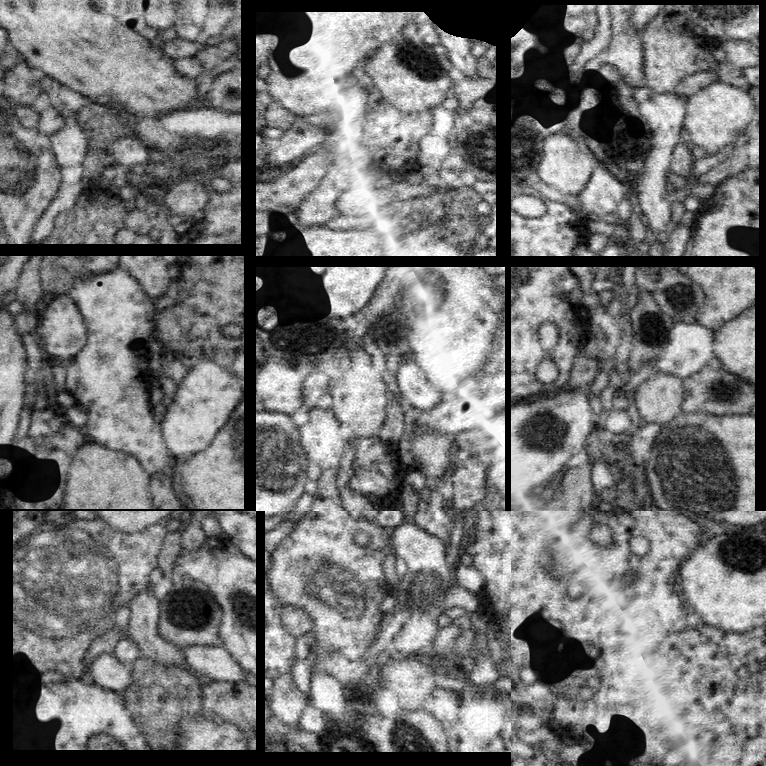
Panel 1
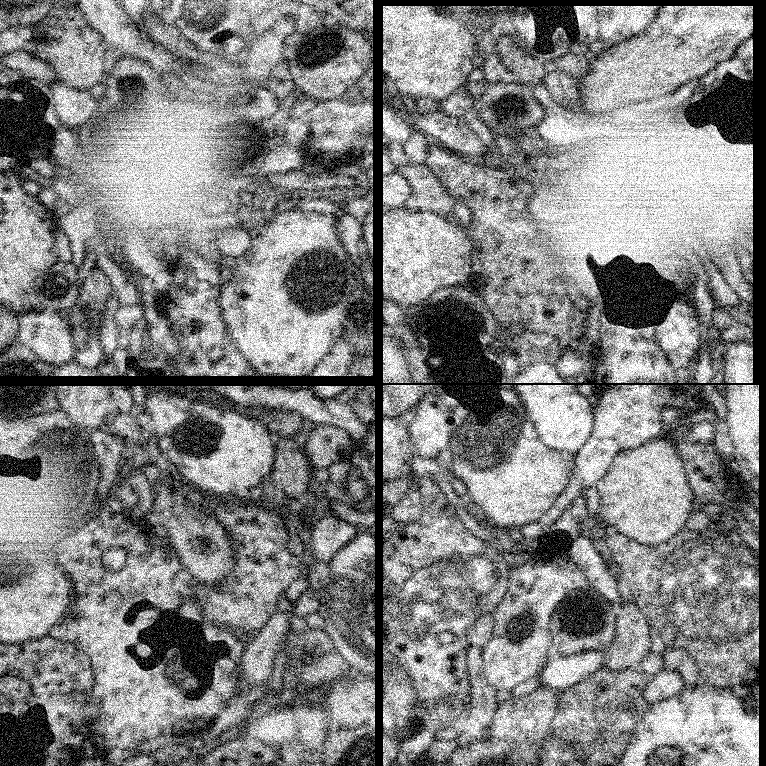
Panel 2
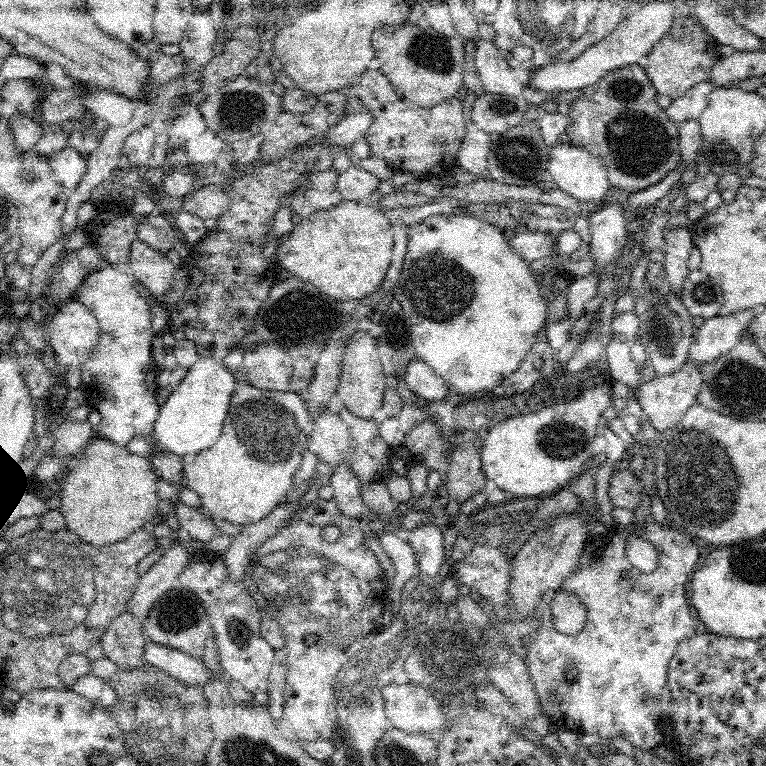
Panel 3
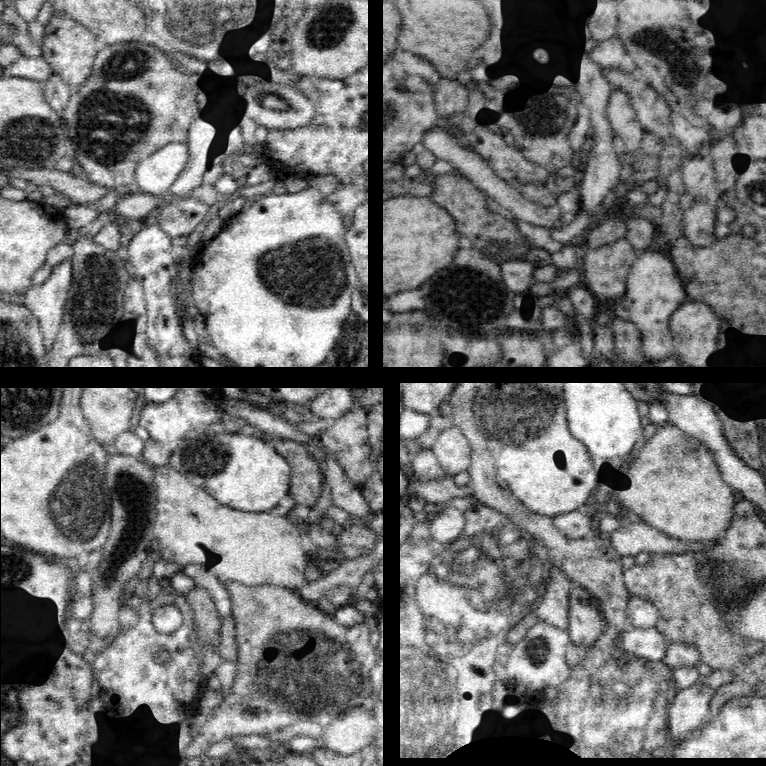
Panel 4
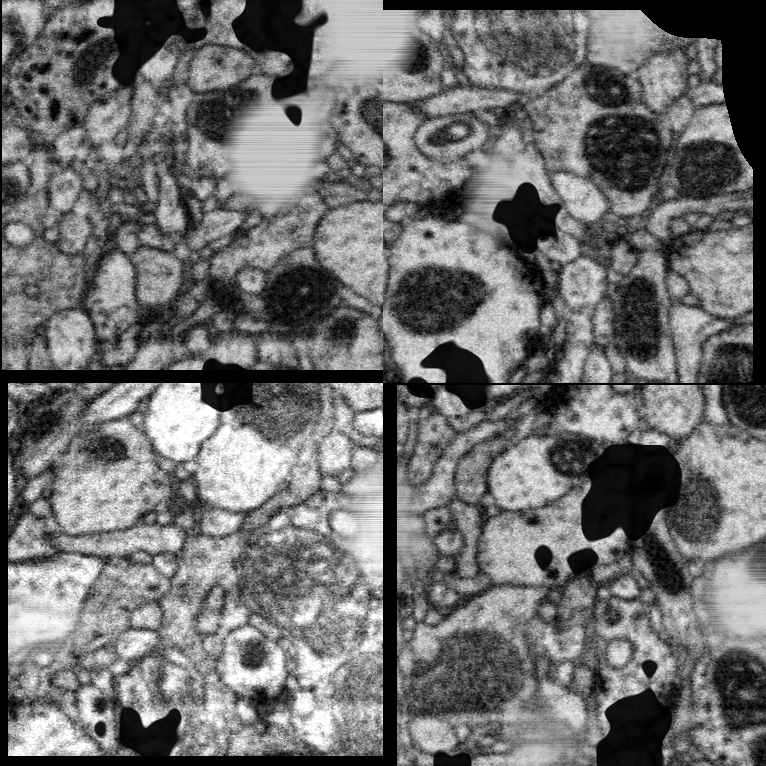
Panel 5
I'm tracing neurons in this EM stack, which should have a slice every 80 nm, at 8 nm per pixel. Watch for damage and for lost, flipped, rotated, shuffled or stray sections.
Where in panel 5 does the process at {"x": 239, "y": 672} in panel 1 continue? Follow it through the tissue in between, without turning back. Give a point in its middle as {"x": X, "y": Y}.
{"x": 134, "y": 643}

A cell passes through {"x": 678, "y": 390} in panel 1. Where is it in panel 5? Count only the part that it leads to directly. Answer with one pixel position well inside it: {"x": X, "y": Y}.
{"x": 674, "y": 403}

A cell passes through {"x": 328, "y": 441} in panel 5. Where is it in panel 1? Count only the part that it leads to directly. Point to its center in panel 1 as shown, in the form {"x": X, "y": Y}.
{"x": 321, "y": 439}

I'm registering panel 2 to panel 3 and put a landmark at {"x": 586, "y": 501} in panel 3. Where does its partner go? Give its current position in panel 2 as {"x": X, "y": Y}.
{"x": 171, "y": 504}

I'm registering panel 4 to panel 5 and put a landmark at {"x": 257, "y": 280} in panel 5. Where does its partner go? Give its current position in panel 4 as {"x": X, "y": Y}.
{"x": 508, "y": 278}

